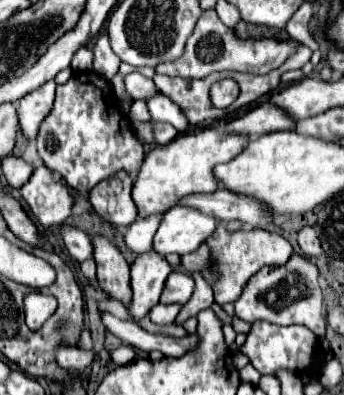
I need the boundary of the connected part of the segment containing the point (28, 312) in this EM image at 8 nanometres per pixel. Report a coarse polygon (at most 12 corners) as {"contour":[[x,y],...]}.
{"contour":[[35,292],[24,298],[25,322],[42,327],[54,314],[54,298]]}

